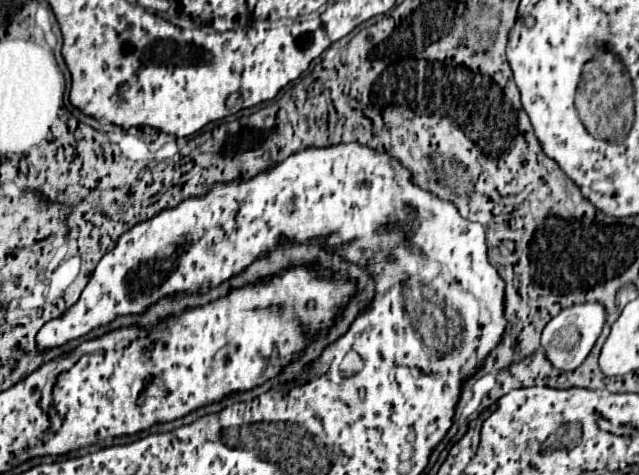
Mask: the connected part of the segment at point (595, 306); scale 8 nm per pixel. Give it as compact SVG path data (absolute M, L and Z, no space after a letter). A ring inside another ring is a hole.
M583 303L583 305L573 305L563 309L543 329L541 347L545 349L545 357L557 369L563 371L577 369L593 349L597 337L601 335L603 323L605 323L605 307L601 307L601 303Z

